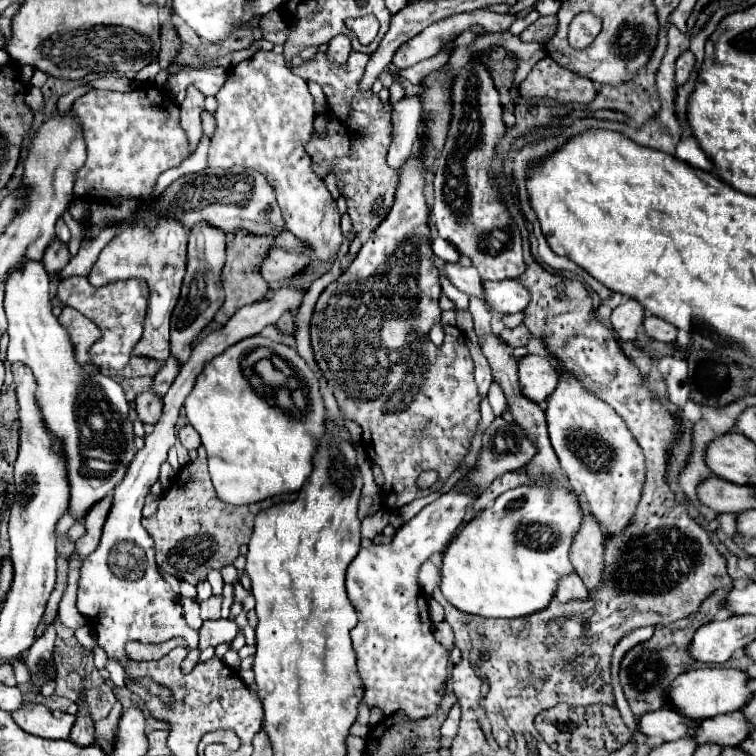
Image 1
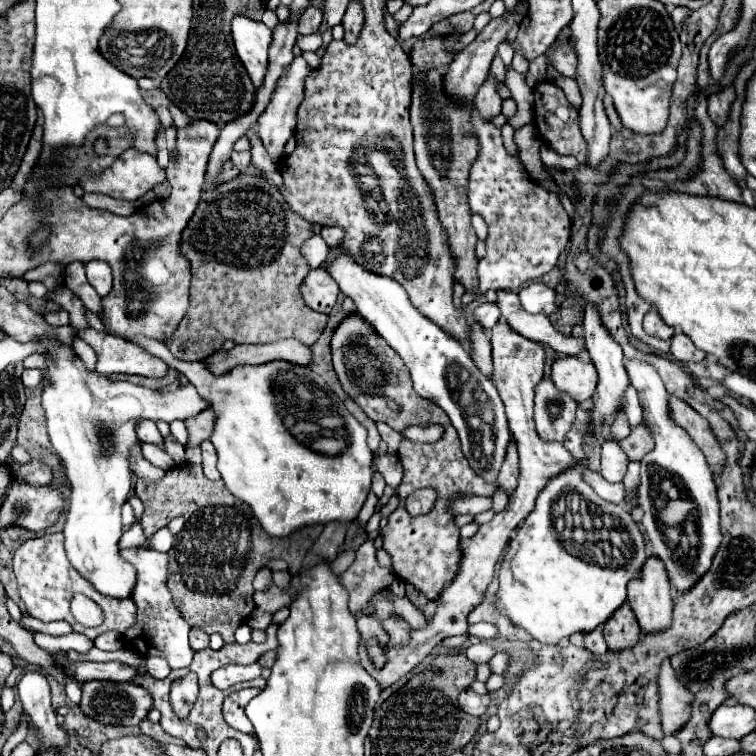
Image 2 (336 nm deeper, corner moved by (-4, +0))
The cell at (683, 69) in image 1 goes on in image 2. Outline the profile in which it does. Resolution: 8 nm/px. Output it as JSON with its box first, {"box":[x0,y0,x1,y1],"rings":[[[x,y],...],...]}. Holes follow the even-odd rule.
{"box":[708,87,734,125],"rings":[[[732,87],[720,89],[708,97],[708,115],[716,125],[724,125],[732,101],[734,101],[734,89]]]}

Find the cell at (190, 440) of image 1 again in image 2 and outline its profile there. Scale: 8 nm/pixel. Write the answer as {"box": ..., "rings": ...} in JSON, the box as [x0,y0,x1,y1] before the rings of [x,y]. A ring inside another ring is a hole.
{"box":[200,441,220,481],"rings":[[[204,441],[200,443],[200,449],[202,449],[202,467],[204,467],[204,475],[212,481],[220,479],[220,473],[216,469],[216,451],[212,447],[210,441]]]}

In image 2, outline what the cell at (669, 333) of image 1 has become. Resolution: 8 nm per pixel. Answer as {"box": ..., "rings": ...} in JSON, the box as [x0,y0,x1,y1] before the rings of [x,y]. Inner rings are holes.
{"box":[670,333,706,363],"rings":[[[676,333],[672,339],[670,339],[670,353],[682,361],[682,363],[688,363],[688,361],[702,361],[706,357],[704,351],[696,349],[694,343],[684,335],[684,333]]]}

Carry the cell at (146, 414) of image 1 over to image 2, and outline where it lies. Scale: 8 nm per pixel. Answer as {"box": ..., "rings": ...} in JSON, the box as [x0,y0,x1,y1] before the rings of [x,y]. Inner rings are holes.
{"box":[184,409,214,447],"rings":[[[208,409],[200,411],[192,419],[184,419],[184,425],[188,429],[188,443],[186,443],[186,447],[198,447],[212,433],[212,425],[214,425],[212,409],[210,411]]]}

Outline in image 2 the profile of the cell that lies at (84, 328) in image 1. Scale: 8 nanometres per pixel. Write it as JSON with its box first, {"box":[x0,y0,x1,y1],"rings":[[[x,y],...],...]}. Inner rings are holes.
{"box":[78,327,168,377],"rings":[[[92,327],[80,329],[78,337],[82,337],[98,355],[96,361],[96,371],[102,375],[112,375],[112,373],[134,373],[134,375],[144,375],[144,377],[162,377],[166,375],[168,365],[144,351],[140,345],[110,335],[96,331]]]}

